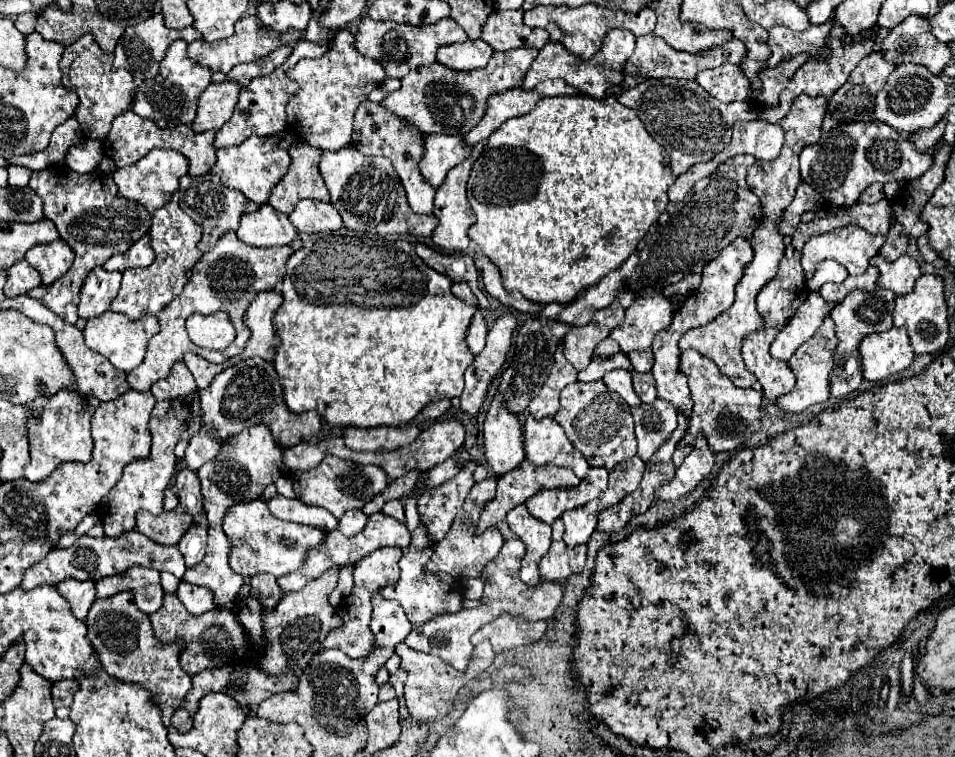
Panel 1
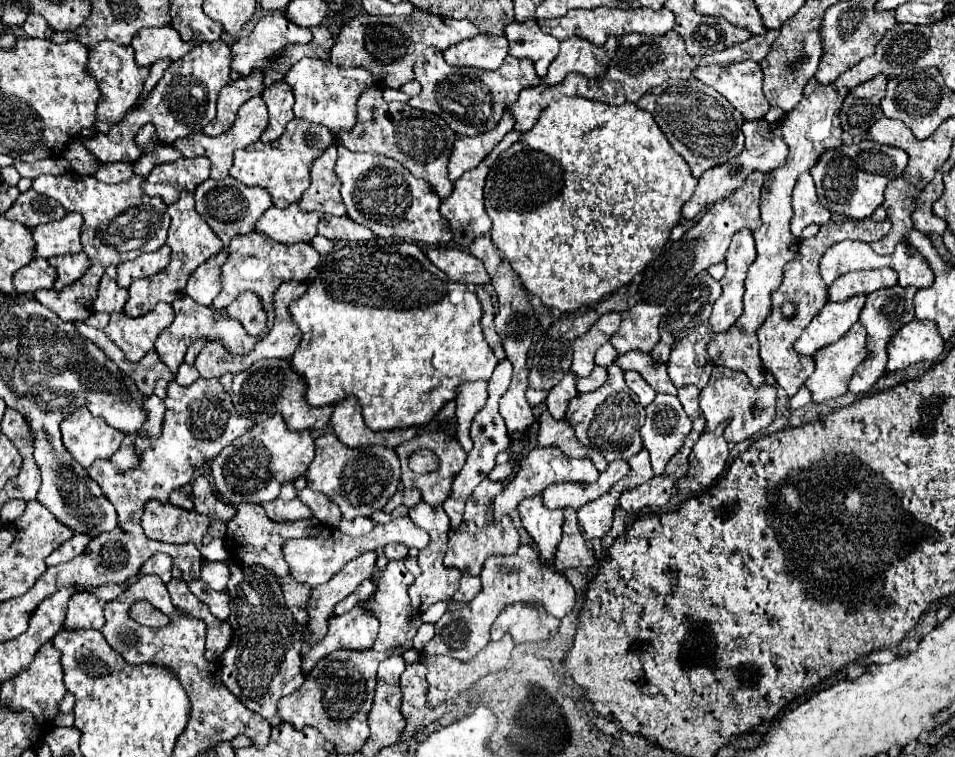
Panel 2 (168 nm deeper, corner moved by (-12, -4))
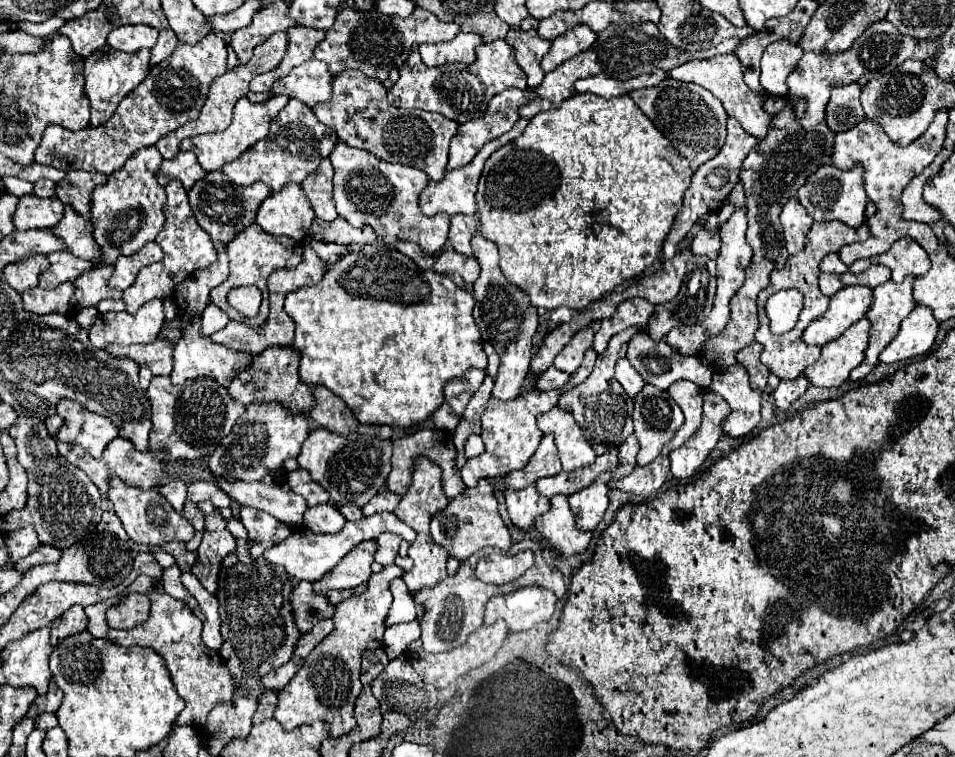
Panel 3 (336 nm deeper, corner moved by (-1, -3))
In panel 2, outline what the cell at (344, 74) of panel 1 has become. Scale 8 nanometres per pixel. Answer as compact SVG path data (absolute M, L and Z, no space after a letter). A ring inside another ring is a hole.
M300 59L284 77L284 83L292 87L294 93L294 113L300 119L306 119L310 123L320 123L328 127L334 137L344 129L352 127L356 123L356 99L360 97L360 91L364 87L372 87L374 79L364 69L344 69L334 67L330 61L324 59Z

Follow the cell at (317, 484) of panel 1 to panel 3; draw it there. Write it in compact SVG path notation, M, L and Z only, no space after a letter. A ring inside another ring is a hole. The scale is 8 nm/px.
M317 428L303 442L297 462L311 478L331 494L333 506L355 504L363 508L387 482L391 470L391 440L377 440L369 434L333 434L325 428Z

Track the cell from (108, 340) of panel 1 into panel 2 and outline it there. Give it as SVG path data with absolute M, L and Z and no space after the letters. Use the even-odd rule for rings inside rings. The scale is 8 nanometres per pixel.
M158 303L150 313L136 319L124 313L112 313L104 331L124 351L128 361L140 361L140 357L154 349L156 337L172 321L174 309L168 303Z

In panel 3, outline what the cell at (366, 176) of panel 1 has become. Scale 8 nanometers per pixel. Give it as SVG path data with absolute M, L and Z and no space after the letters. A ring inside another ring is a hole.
M341 142L335 144L329 160L335 168L333 198L337 214L343 216L353 228L371 226L379 242L415 242L427 254L435 254L443 248L449 234L449 216L441 214L429 218L421 214L419 196L429 182L429 178L421 170L383 162L367 150L349 148Z

